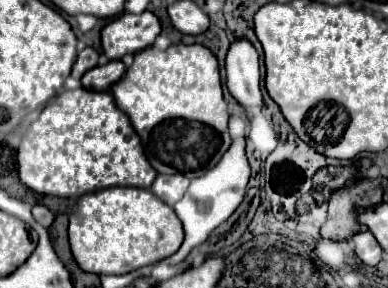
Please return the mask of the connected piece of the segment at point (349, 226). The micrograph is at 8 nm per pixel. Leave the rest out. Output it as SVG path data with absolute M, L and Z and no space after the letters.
M337 190L333 192L329 200L329 218L325 226L321 228L321 236L329 240L345 240L353 234L366 231L365 225L357 222L355 206L349 200L347 190Z

